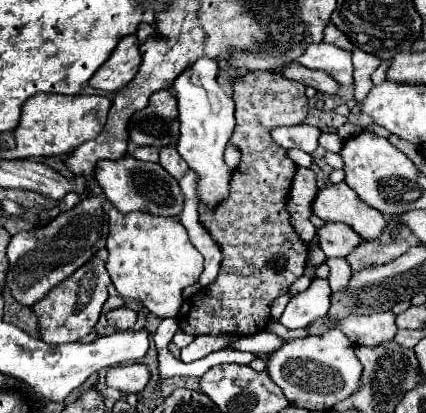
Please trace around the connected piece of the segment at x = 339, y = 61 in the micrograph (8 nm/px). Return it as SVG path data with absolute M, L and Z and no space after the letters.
M324 42L310 44L302 52L298 62L306 68L328 72L342 86L350 86L354 82L352 80L352 72L354 72L352 54L346 50L340 50L332 44L324 44Z

